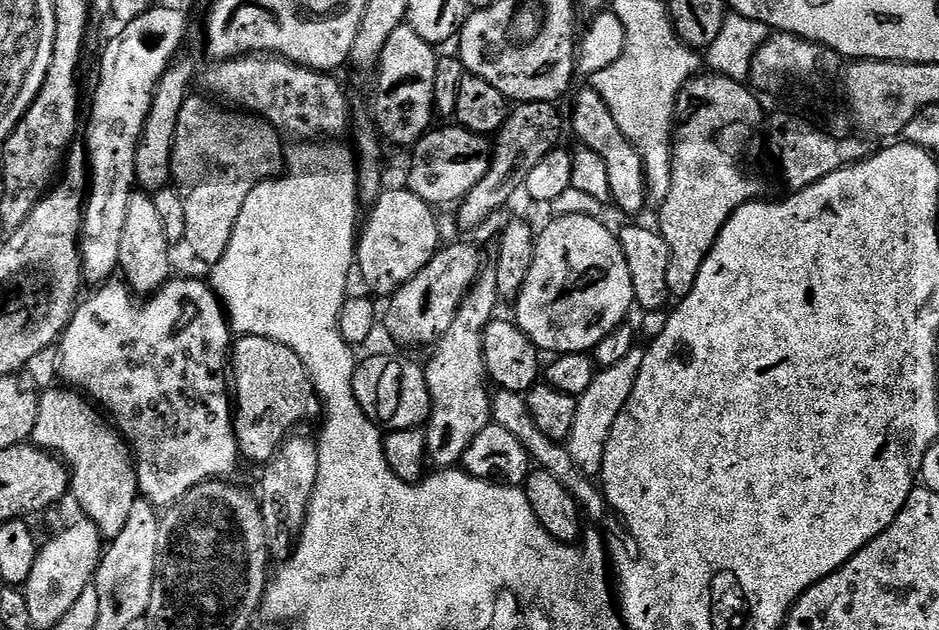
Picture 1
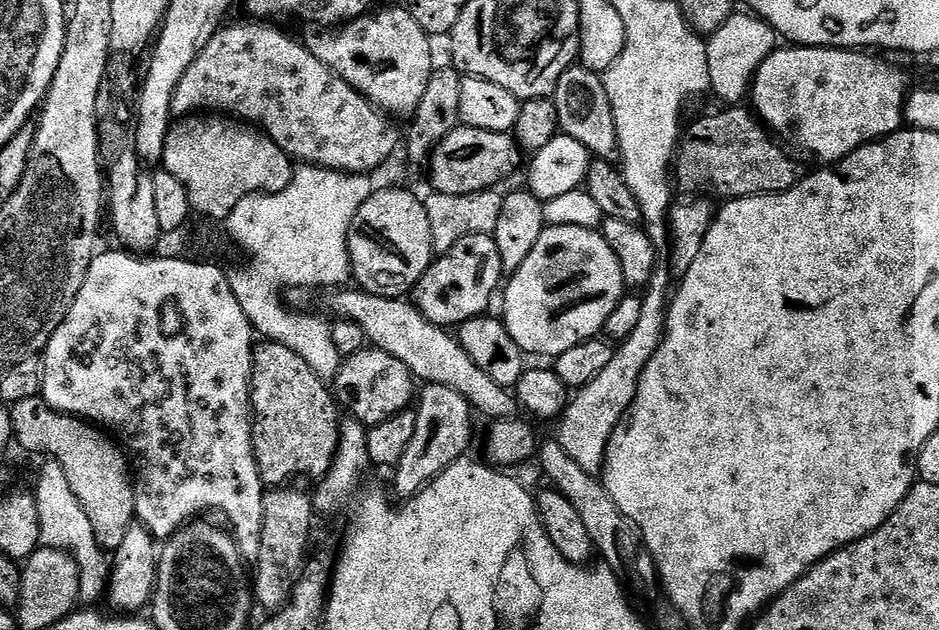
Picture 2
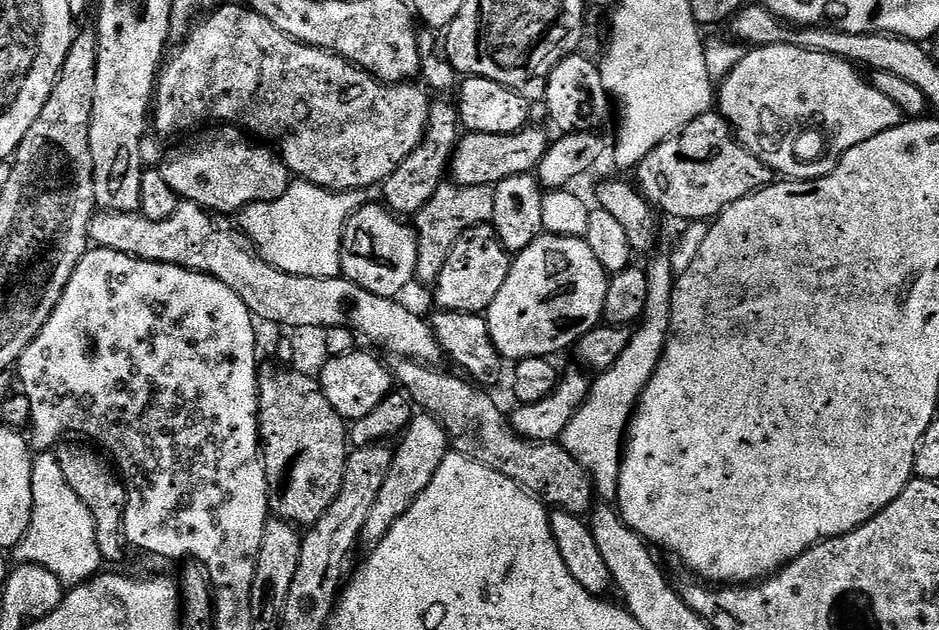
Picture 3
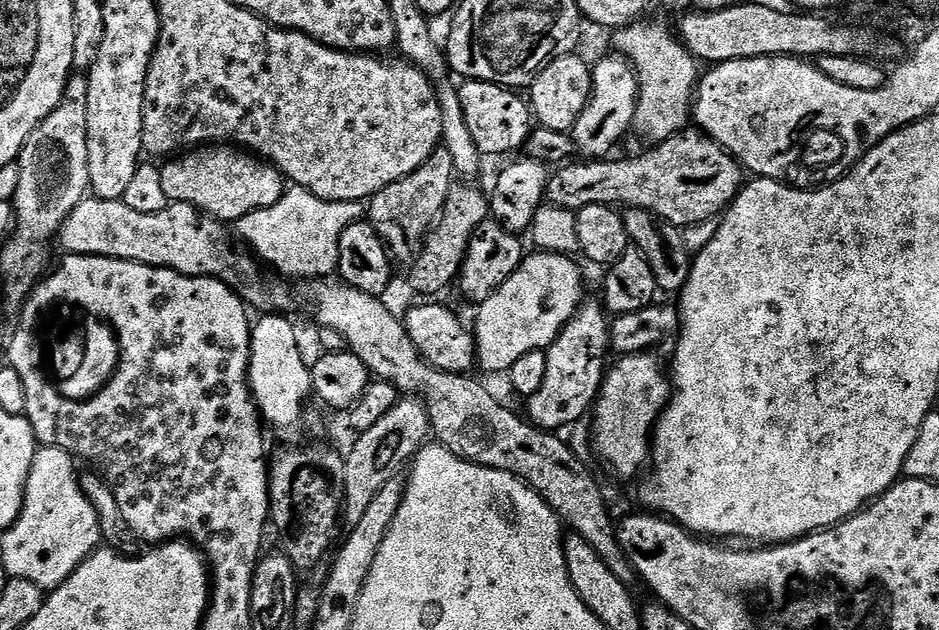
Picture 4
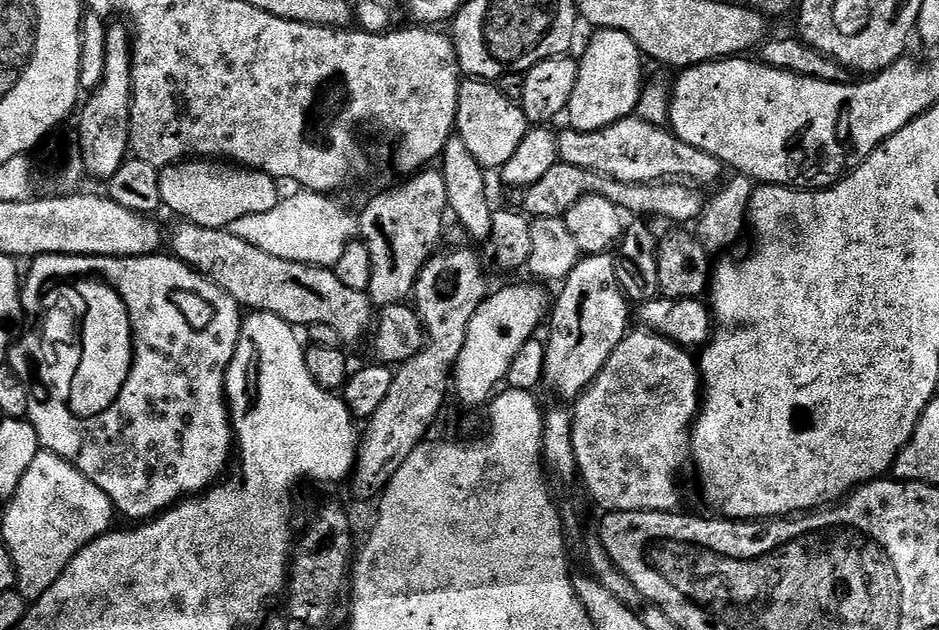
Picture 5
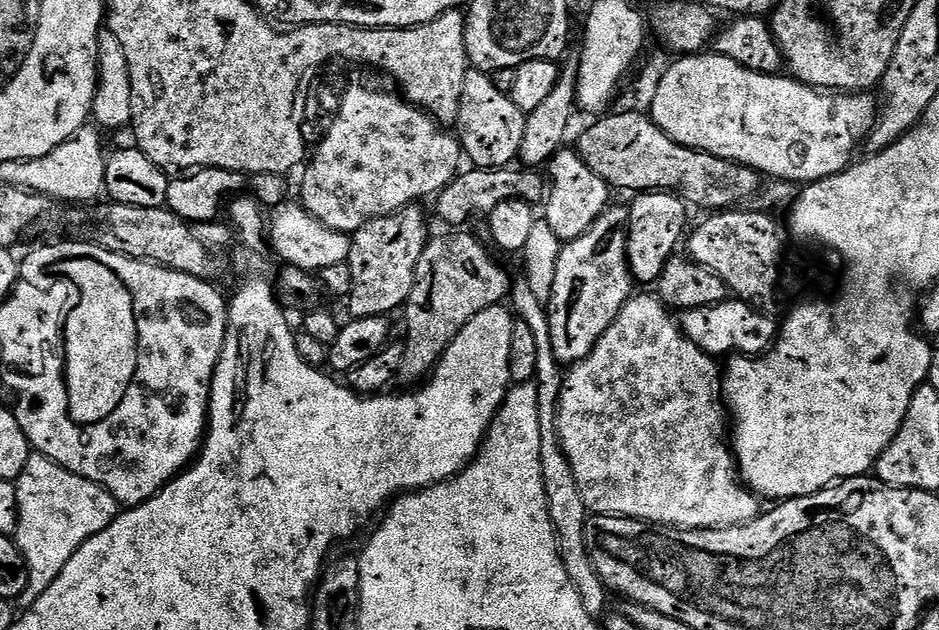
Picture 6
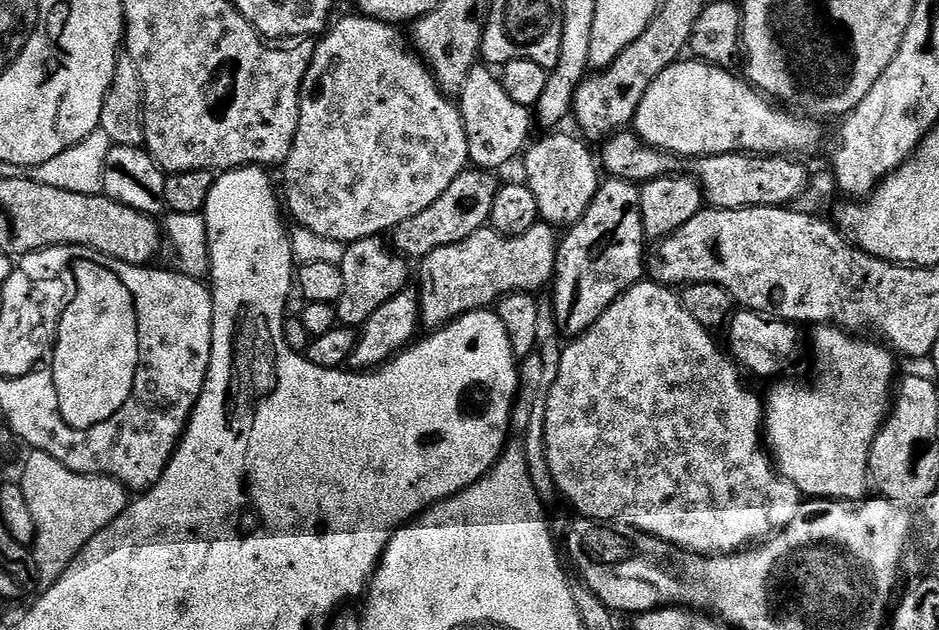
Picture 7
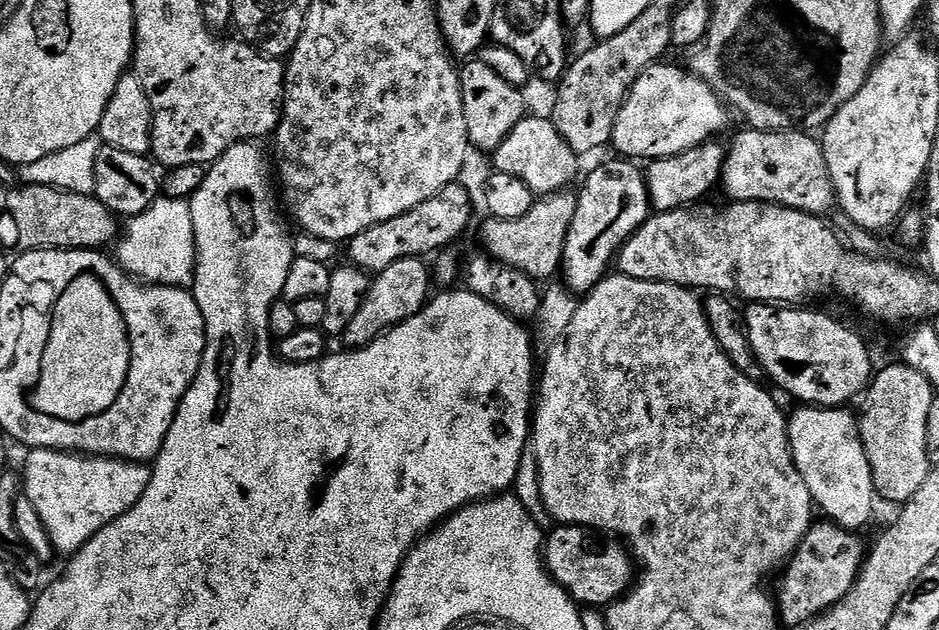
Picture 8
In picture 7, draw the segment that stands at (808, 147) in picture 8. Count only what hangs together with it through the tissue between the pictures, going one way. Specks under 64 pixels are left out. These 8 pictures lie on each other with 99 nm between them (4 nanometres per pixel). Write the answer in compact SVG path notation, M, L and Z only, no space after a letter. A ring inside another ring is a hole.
M731 152L717 156L702 156L690 169L711 207L738 210L739 208L778 208L789 205L808 185L810 172L793 157L761 156L751 152Z

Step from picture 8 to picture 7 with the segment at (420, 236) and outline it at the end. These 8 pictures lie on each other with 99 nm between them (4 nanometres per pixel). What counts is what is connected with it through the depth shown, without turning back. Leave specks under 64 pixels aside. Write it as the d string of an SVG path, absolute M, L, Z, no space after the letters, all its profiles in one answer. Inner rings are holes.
M466 170L454 182L450 182L446 194L438 198L422 214L414 214L414 218L406 218L391 233L390 244L399 255L405 258L423 258L442 246L450 246L454 242L462 242L470 234L485 227L492 218L494 194L498 187L495 175L484 170Z

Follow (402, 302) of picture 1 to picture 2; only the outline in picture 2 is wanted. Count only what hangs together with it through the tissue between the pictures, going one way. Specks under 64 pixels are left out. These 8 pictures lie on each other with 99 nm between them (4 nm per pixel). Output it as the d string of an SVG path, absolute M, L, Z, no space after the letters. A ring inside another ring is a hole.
M474 234L462 238L449 252L433 259L426 274L422 274L416 283L414 303L427 320L434 322L434 326L452 330L470 318L485 315L491 309L488 307L495 296L497 299L505 276L502 258L498 258L495 235Z

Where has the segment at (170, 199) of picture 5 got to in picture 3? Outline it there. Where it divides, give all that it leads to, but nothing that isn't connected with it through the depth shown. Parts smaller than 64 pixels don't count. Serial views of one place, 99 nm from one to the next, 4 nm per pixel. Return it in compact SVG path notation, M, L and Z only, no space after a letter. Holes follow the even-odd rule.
M212 126L204 131L196 134L201 136L193 135L191 137L193 140L189 144L174 149L161 164L158 164L158 171L162 174L162 178L166 178L166 186L170 186L170 190L174 190L181 200L194 202L213 214L236 214L248 204L270 202L286 194L290 173L283 160L271 147L249 138L235 126Z

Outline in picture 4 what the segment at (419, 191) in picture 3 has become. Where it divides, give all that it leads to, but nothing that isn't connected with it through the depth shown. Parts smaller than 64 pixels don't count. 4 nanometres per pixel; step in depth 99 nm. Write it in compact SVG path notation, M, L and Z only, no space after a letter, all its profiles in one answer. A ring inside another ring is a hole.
M441 146L434 150L426 163L418 166L418 170L386 186L377 196L372 197L366 208L367 219L382 238L389 256L397 265L411 265L419 255L421 244L440 217L455 176L454 158L450 158L450 150Z

